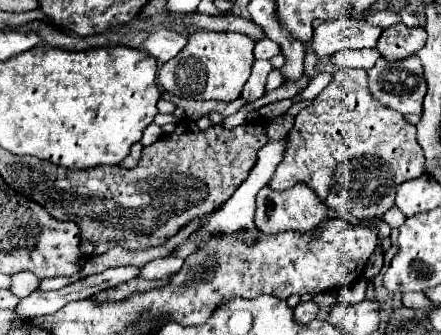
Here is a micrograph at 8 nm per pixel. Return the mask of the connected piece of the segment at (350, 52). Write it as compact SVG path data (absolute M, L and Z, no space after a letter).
M344 49L334 55L334 63L340 67L360 67L370 69L378 61L380 53L376 49Z

